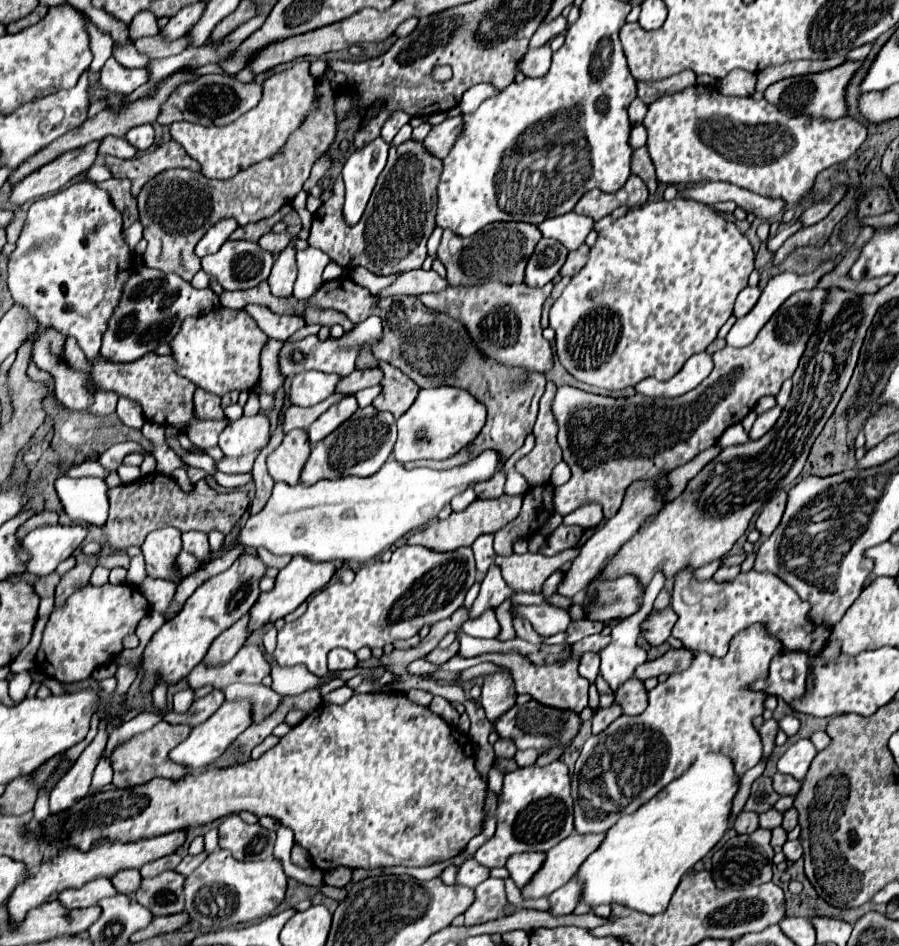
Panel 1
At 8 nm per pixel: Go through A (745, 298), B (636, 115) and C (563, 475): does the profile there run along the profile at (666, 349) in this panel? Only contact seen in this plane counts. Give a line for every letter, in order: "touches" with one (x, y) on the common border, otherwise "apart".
A: touches (736, 298)
B: apart
C: apart

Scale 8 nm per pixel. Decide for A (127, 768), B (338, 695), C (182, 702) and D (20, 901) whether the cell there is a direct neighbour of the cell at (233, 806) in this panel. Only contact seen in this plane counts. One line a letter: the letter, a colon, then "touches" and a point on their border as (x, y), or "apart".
A: touches (152, 778)
B: touches (335, 703)
C: apart
D: touches (121, 842)

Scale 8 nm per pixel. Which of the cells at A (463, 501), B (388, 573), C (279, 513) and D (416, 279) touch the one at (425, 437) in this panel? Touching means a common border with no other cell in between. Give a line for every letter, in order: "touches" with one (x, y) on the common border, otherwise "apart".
A: apart
B: apart
C: touches (398, 460)
D: apart

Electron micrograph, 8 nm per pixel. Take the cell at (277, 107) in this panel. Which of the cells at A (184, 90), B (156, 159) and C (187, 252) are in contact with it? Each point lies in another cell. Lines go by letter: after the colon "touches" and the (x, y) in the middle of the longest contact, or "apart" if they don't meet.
A: touches (220, 125)
B: touches (187, 153)
C: touches (277, 153)

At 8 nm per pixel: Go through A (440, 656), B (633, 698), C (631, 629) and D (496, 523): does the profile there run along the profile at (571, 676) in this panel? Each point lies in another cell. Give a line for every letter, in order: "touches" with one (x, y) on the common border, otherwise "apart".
A: touches (448, 659)
B: apart
C: touches (607, 645)
D: apart

